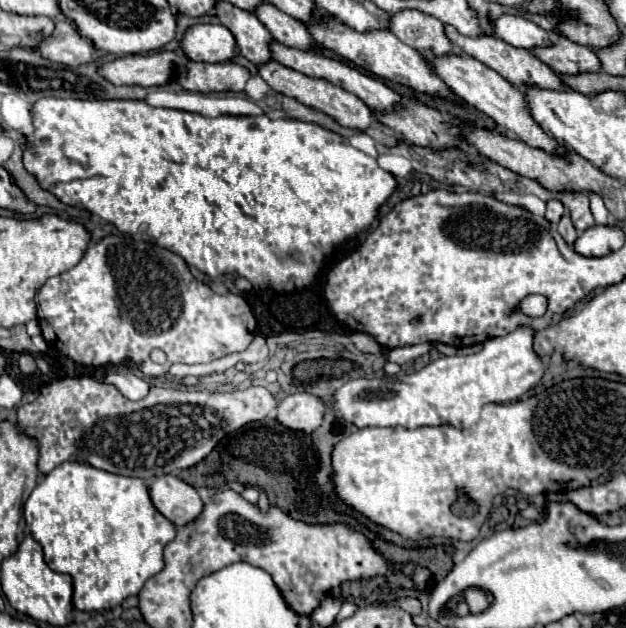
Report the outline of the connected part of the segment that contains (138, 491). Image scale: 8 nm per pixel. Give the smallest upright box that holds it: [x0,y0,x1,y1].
[24,461,176,611]

